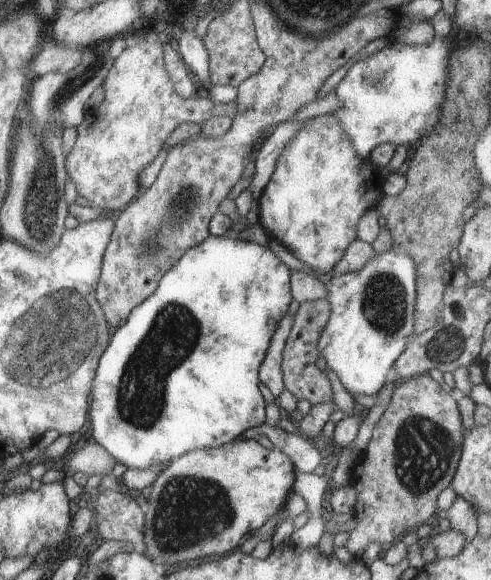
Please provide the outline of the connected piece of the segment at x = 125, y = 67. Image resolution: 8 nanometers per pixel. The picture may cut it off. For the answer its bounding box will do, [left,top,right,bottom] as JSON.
[66,31,237,214]

